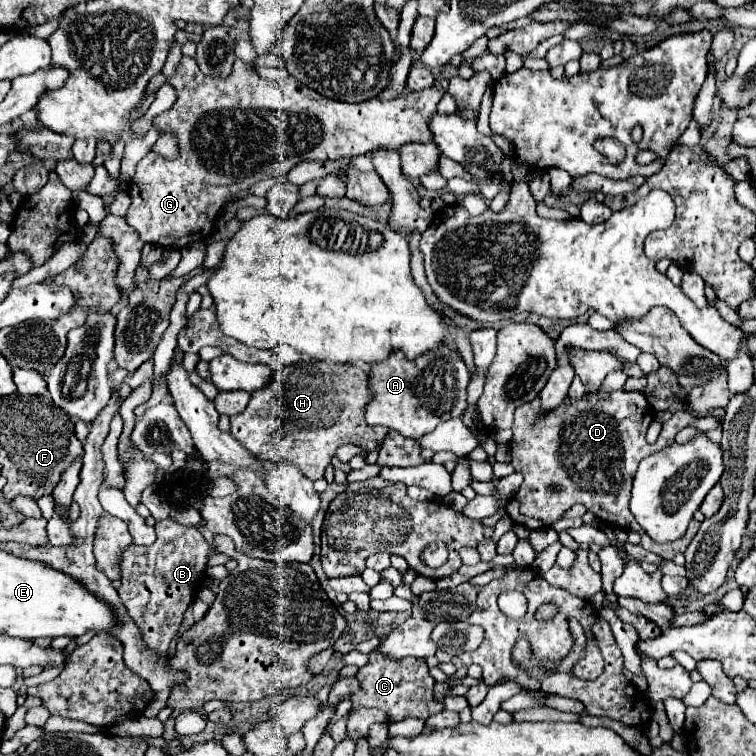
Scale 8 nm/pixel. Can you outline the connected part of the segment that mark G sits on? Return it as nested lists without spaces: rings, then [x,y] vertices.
[[[182,56],[178,72],[174,78],[166,80],[164,74],[154,76],[148,84],[148,92],[158,90],[162,84],[176,86],[176,104],[154,118],[160,132],[174,132],[180,144],[180,156],[176,160],[164,160],[156,154],[146,154],[136,164],[136,174],[132,176],[132,186],[128,188],[132,204],[126,214],[126,222],[140,234],[148,244],[158,244],[164,248],[184,248],[192,242],[202,242],[210,238],[218,212],[232,200],[236,192],[248,190],[254,182],[284,176],[302,160],[336,160],[342,156],[354,158],[360,154],[370,154],[374,148],[400,148],[408,142],[434,142],[430,132],[430,118],[436,112],[436,104],[442,98],[442,90],[426,88],[422,92],[408,92],[396,100],[364,100],[360,104],[348,104],[324,98],[306,84],[286,78],[282,82],[268,82],[258,74],[250,72],[240,60],[234,62],[234,72],[226,80],[204,76],[194,58]]]

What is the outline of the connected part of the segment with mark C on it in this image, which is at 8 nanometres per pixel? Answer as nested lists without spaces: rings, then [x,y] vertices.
[[[370,652],[370,662],[362,666],[356,674],[360,682],[360,692],[354,694],[352,710],[356,708],[378,708],[390,716],[390,722],[400,722],[404,718],[420,718],[428,720],[432,714],[438,714],[444,706],[434,700],[434,680],[428,672],[424,660],[418,658],[388,658],[382,652]]]

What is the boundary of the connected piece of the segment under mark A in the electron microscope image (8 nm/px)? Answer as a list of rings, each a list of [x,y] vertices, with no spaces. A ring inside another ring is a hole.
[[[436,348],[426,356],[410,362],[402,352],[392,352],[390,360],[374,364],[370,384],[374,400],[366,406],[366,422],[370,426],[386,426],[398,430],[406,438],[422,438],[444,420],[462,416],[466,410],[466,388],[470,372],[452,348]]]

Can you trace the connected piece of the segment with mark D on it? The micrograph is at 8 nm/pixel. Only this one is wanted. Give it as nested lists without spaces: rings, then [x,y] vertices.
[[[616,390],[610,396],[586,394],[576,402],[566,400],[562,406],[558,406],[558,410],[546,414],[546,418],[534,424],[534,414],[538,410],[540,402],[536,398],[518,406],[514,412],[510,456],[514,468],[526,476],[518,494],[506,506],[516,524],[524,524],[530,530],[548,528],[560,518],[562,512],[578,502],[584,504],[600,522],[617,524],[624,530],[638,532],[642,536],[640,544],[666,560],[672,560],[678,552],[684,552],[701,523],[692,519],[682,538],[670,544],[656,544],[646,536],[630,512],[630,486],[642,458],[674,444],[674,436],[686,426],[698,426],[698,422],[704,422],[704,432],[718,428],[720,422],[716,418],[708,416],[706,420],[700,420],[684,410],[674,412],[672,418],[664,422],[660,440],[656,440],[656,444],[646,444],[644,434],[652,420],[652,410],[646,396],[640,392]]]

